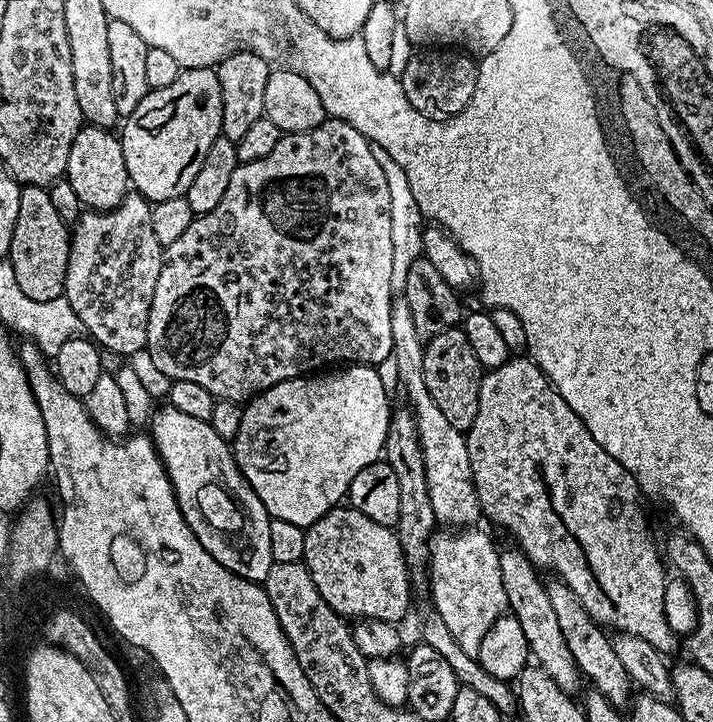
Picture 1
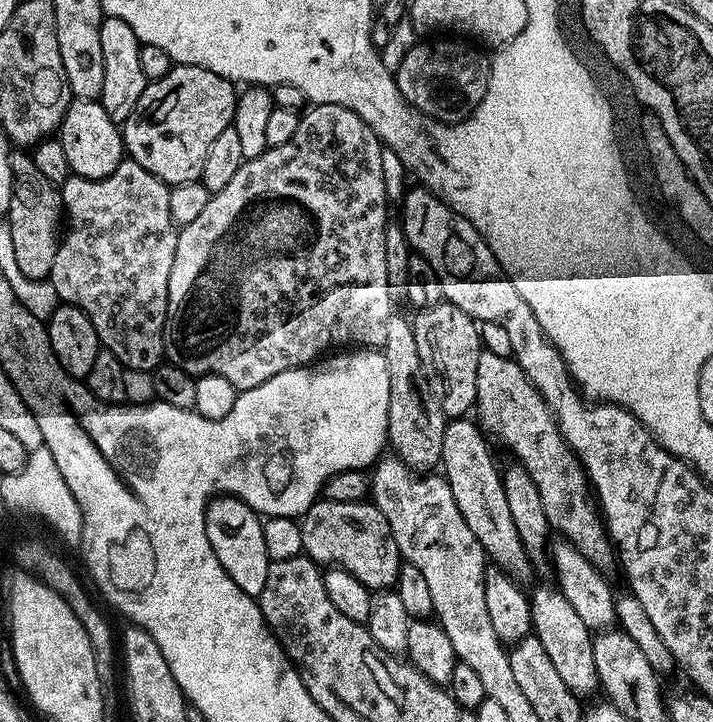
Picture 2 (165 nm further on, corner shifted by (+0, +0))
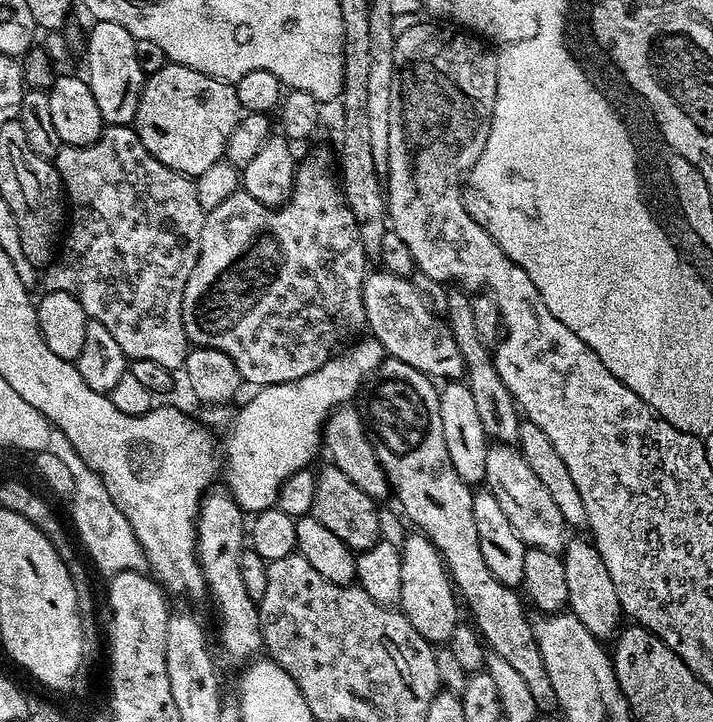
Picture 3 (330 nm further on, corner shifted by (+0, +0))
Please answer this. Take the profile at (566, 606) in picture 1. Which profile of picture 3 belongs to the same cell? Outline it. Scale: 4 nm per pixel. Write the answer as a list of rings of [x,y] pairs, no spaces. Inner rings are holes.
[[[463,290],[448,292],[446,323],[452,331],[452,337],[458,346],[460,356],[464,359],[466,383],[471,396],[474,397],[478,419],[482,421],[482,430],[488,436],[489,441],[495,442],[497,445],[519,445],[522,413],[517,408],[516,400],[510,394],[510,390],[506,390],[506,386],[498,374],[496,361],[489,345],[484,344],[482,338],[478,338],[478,330],[474,327],[474,310],[469,293]]]

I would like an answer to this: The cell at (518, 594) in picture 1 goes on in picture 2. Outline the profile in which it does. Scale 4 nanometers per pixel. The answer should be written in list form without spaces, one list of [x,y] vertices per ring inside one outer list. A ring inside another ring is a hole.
[[[449,419],[445,423],[444,437],[442,438],[442,458],[440,459],[442,475],[450,486],[450,494],[454,494],[454,502],[458,502],[458,510],[462,510],[462,518],[466,518],[466,526],[470,526],[474,538],[478,538],[485,557],[495,567],[502,569],[517,584],[528,586],[534,580],[532,563],[530,558],[526,558],[526,546],[522,546],[522,538],[518,538],[514,517],[510,515],[510,505],[506,502],[506,490],[500,481],[502,472],[499,467],[496,469],[496,464],[492,461],[492,452],[488,449],[487,443],[489,444],[489,441],[486,439],[485,433],[471,419]]]

